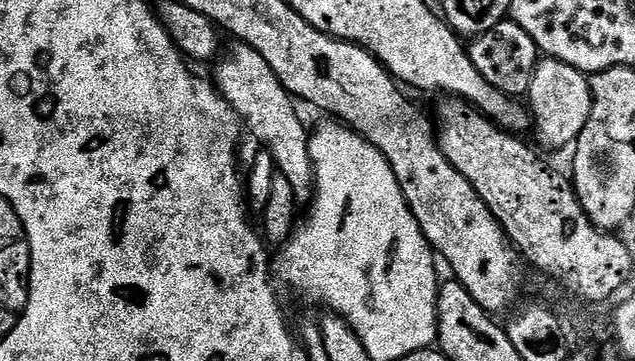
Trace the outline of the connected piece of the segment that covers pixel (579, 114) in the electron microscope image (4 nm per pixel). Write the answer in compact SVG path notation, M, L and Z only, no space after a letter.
M541 60L526 94L526 105L541 143L552 149L564 149L567 145L569 148L580 136L582 127L586 127L586 119L590 119L592 82L585 74L570 67L570 63Z

